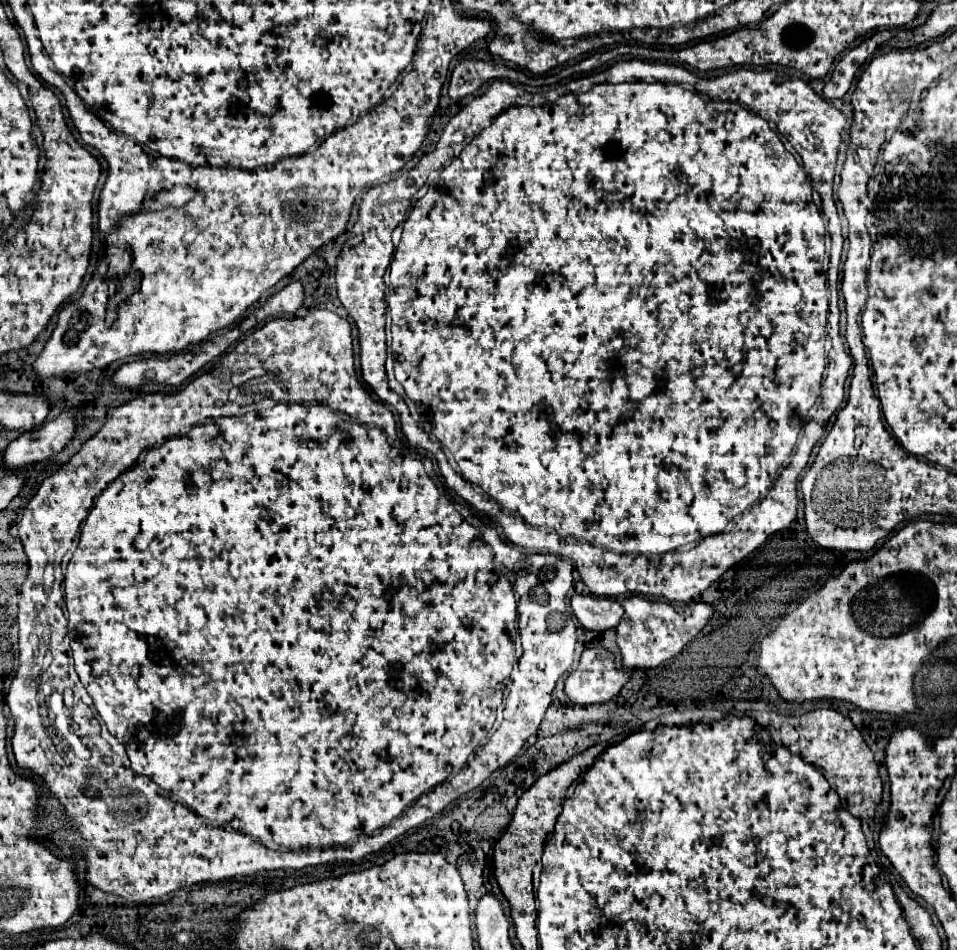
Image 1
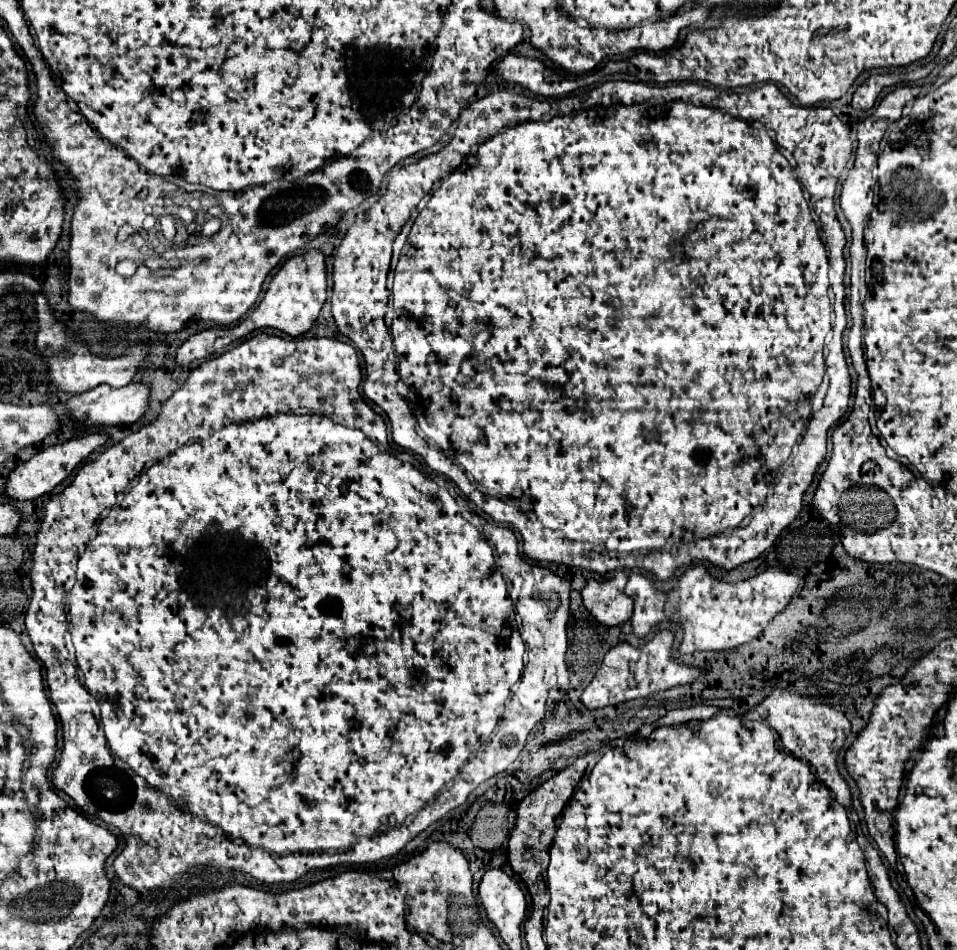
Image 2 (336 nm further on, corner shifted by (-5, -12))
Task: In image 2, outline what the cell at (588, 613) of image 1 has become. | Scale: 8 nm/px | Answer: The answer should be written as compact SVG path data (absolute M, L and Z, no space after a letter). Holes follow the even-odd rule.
M618 572L610 580L604 582L590 580L582 588L584 606L598 624L606 628L614 628L626 624L632 618L634 600L624 592L626 582L628 576L624 572Z

